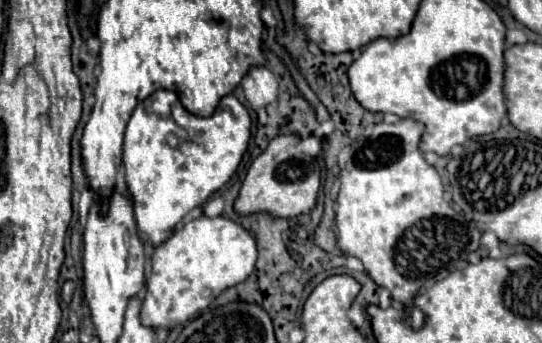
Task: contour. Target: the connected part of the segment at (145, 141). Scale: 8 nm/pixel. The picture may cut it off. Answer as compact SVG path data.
M157 90L133 110L123 144L125 182L137 226L155 246L167 240L169 230L185 214L201 206L233 176L247 150L249 128L249 112L233 94L223 96L209 118L189 114L171 90Z

